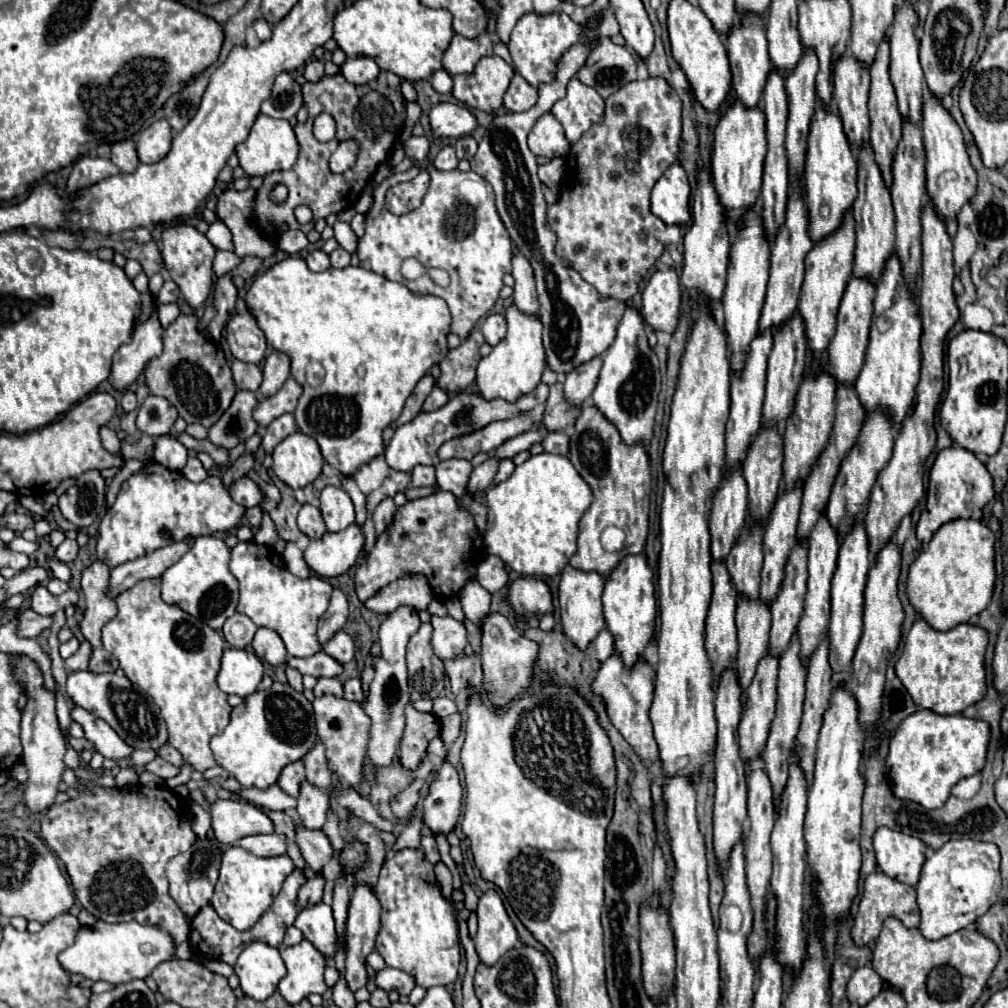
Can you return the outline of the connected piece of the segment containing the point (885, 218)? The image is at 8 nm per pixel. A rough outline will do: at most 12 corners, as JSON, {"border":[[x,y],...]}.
{"border":[[859,144],[855,276],[873,282],[895,244],[895,210],[871,144]]}

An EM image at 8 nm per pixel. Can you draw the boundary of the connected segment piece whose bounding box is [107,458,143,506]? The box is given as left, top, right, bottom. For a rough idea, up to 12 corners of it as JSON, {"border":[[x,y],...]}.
{"border":[[137,458],[125,460],[125,466],[115,474],[107,504],[115,502],[123,480],[139,472],[143,462]]}

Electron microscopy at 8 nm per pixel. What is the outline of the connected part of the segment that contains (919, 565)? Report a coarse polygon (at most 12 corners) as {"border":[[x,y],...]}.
{"border":[[943,524],[913,560],[907,600],[935,630],[985,610],[995,536]]}

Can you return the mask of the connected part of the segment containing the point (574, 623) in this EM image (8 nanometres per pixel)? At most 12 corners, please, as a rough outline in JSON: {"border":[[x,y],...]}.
{"border":[[565,566],[563,632],[581,650],[603,628],[603,576]]}

